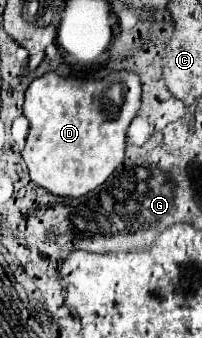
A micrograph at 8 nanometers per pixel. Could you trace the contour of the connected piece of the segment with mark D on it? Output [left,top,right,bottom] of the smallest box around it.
[22,70,140,198]

